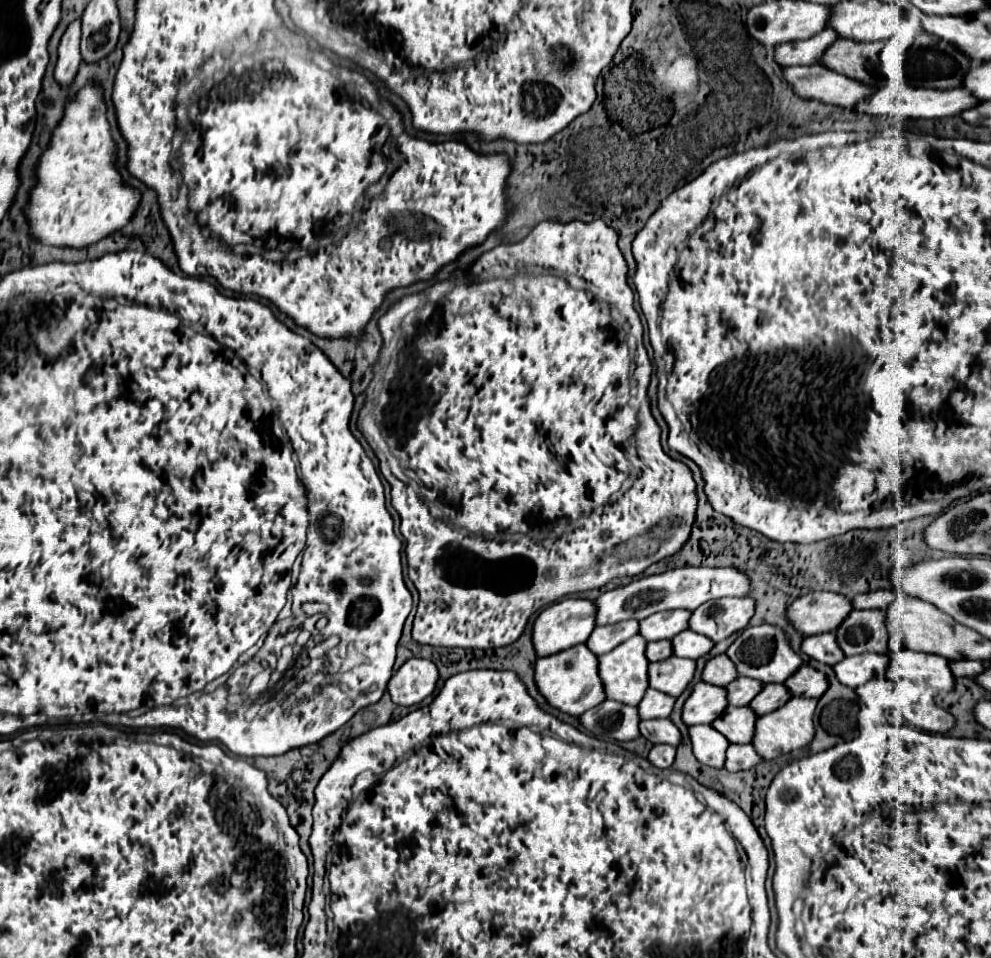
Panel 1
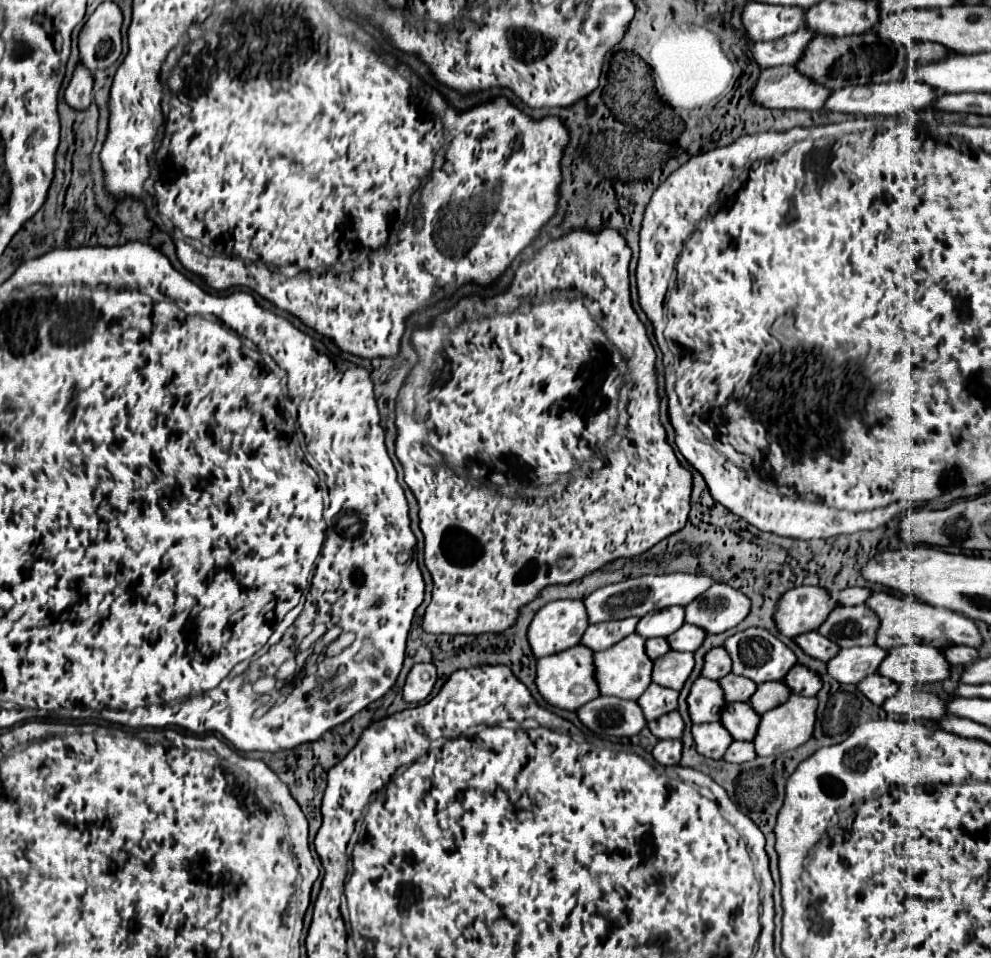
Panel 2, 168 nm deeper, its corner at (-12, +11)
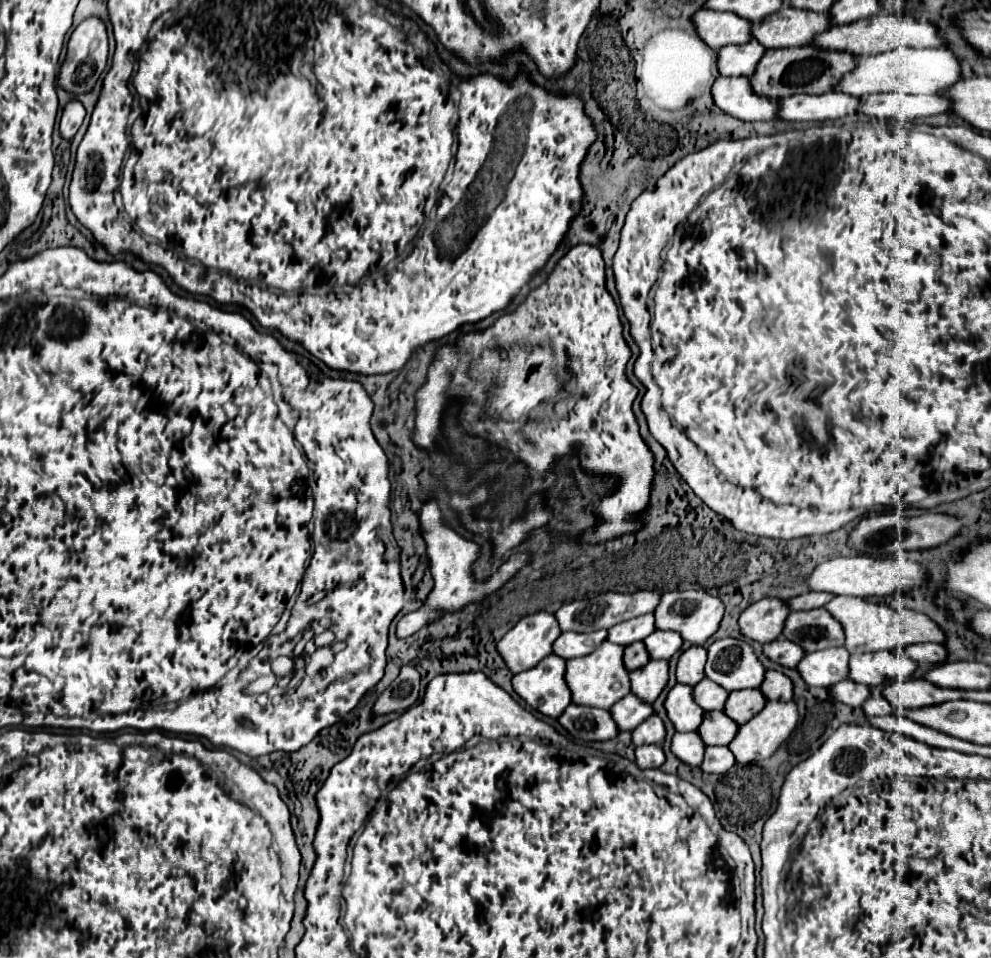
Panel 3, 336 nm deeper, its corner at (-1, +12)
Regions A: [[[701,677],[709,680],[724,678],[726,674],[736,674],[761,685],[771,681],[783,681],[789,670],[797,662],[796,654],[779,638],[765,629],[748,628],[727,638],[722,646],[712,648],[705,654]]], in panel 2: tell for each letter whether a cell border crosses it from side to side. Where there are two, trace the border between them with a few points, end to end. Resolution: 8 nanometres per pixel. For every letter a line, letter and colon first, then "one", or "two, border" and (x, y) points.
A: two, border (722, 645), (728, 653), (731, 662), (729, 667), (731, 672)

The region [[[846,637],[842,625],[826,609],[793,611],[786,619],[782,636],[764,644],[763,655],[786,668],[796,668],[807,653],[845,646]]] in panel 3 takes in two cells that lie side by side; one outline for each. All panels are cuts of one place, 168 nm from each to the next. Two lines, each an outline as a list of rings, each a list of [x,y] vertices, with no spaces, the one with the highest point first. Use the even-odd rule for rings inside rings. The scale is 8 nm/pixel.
[[[826,609],[793,611],[786,619],[783,640],[794,641],[807,653],[845,646],[842,625]]]
[[[783,638],[770,641],[763,648],[763,655],[786,668],[796,668],[806,654],[806,650],[800,645]]]

